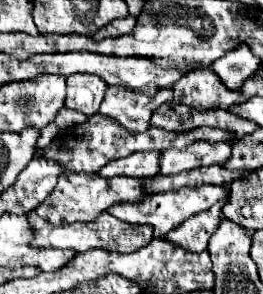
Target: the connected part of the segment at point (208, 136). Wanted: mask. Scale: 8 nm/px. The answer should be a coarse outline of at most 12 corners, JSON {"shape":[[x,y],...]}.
{"shape":[[103,114],[61,130],[39,156],[99,172],[133,152],[233,142],[229,132],[127,132]]}

